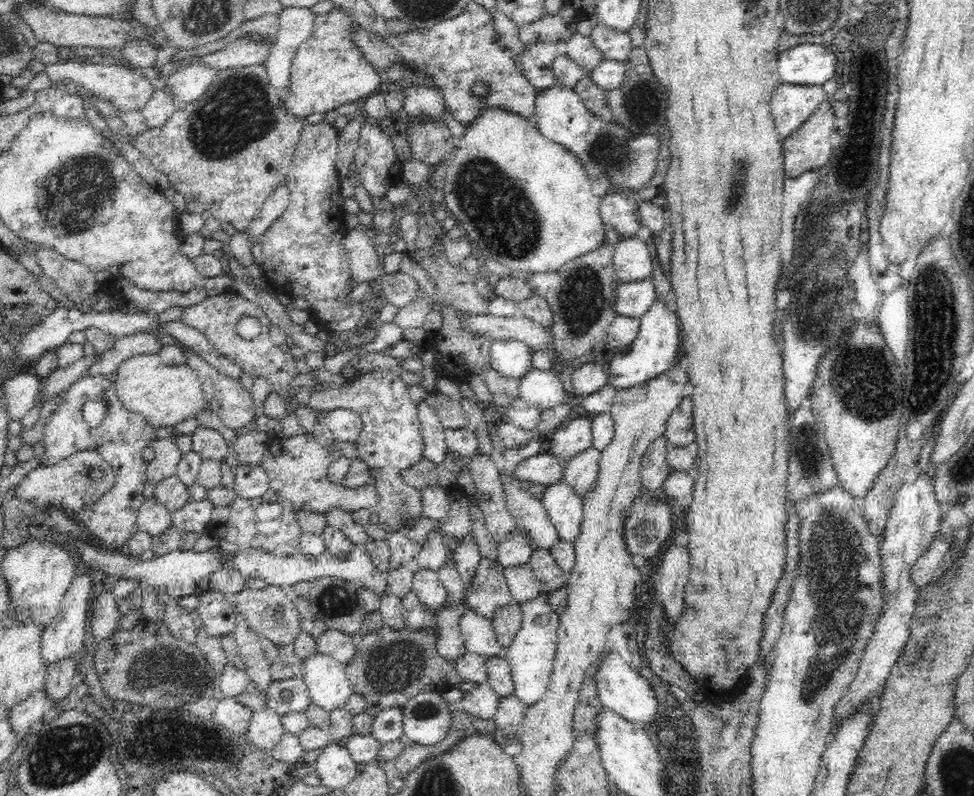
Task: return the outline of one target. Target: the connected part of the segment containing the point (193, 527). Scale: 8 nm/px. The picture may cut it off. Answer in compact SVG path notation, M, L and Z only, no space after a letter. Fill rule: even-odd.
M190 498L180 510L172 513L174 527L182 534L194 532L200 535L206 531L210 523L213 508L213 504L208 499L196 501Z

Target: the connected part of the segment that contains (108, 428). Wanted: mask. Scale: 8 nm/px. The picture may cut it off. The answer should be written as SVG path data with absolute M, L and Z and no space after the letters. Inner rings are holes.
M104 375L80 377L63 392L63 403L49 416L49 420L44 423L41 438L42 442L44 442L44 455L41 462L46 465L53 465L60 462L62 459L68 458L71 454L82 451L96 451L104 457L104 460L106 460L116 473L115 483L112 485L112 488L96 500L94 504L83 506L77 513L71 515L78 518L76 524L80 527L83 526L83 528L91 532L92 538L97 539L98 543L101 543L108 549L117 550L136 532L138 511L143 501L142 493L146 482L145 470L147 462L142 459L142 450L144 450L146 446L150 446L154 440L157 440L157 436L155 436L157 427L146 422L146 419L144 419L140 413L128 410L128 408L122 404L122 401L118 399L115 384L110 382ZM100 396L105 399L107 404L106 416L100 426L90 428L88 427L88 423L84 421L84 417L82 417L82 406L84 406L88 400L94 400Z

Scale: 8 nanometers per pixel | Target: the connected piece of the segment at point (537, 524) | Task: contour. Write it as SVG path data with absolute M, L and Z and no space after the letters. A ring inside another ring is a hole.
M501 469L501 483L506 493L506 506L512 513L517 526L525 529L524 534L530 538L530 546L537 549L548 549L560 539L554 524L549 521L546 509L540 499L530 496L522 490L517 477L504 473Z

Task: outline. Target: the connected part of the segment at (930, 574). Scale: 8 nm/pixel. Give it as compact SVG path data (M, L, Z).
M938 534L928 552L910 568L910 579L916 583L918 592L935 580L942 569L945 569L950 548L952 548L952 543L944 535Z

